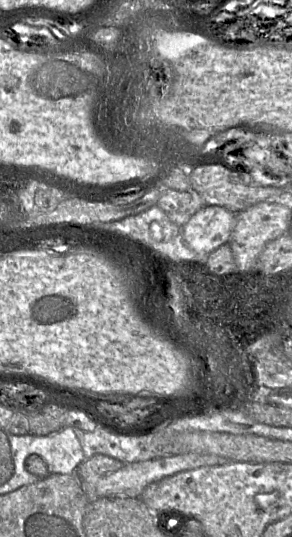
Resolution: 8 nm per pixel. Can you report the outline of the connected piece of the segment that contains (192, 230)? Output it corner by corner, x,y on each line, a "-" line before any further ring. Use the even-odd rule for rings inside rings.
204,206
183,226
184,240
199,255
209,255
229,242
235,218
236,214
223,207

